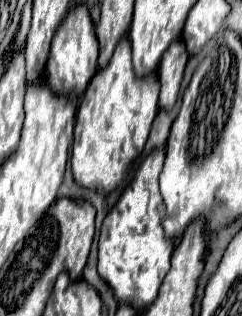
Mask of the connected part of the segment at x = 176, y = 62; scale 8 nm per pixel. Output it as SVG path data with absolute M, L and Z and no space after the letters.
M181 39L173 41L169 49L163 53L163 59L159 65L159 83L161 83L159 107L165 111L171 111L173 105L177 103L187 59L189 59L189 53Z

